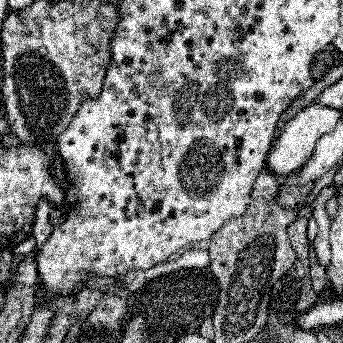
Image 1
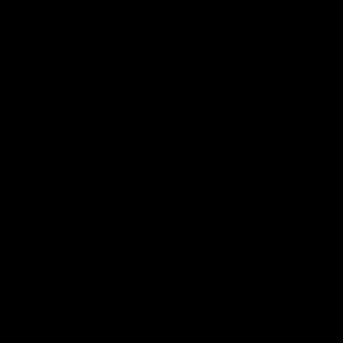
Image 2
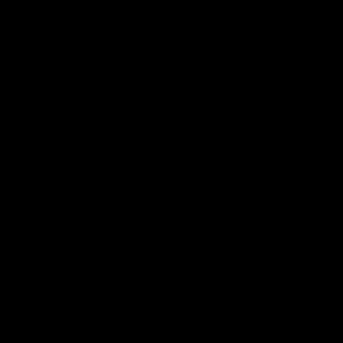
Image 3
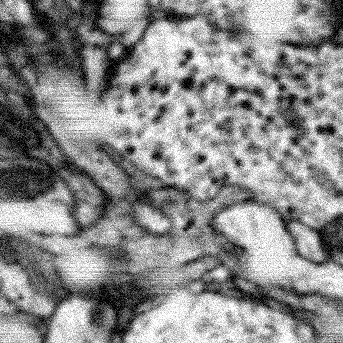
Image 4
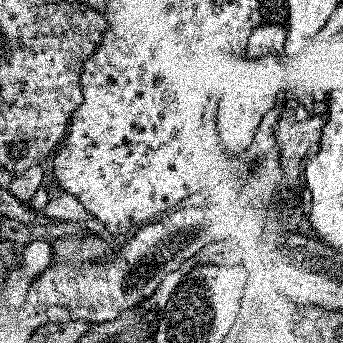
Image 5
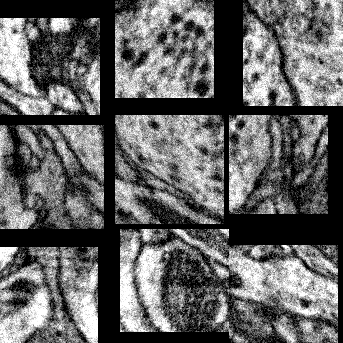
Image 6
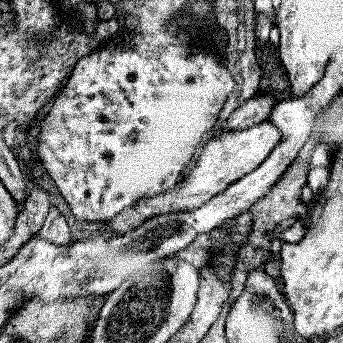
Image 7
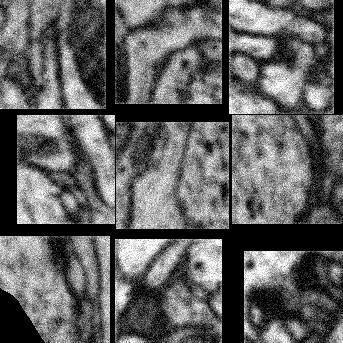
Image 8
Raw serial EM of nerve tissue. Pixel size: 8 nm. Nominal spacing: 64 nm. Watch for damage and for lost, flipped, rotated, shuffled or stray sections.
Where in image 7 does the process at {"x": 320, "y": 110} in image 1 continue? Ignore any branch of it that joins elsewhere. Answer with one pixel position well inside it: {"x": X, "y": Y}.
{"x": 224, "y": 159}

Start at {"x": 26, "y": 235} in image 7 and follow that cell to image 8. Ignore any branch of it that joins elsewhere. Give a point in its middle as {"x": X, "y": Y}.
{"x": 242, "y": 66}

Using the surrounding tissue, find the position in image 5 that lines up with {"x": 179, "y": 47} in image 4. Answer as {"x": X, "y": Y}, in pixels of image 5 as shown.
{"x": 91, "y": 141}

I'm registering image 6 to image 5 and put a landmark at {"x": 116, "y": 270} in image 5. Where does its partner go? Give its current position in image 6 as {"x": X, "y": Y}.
{"x": 243, "y": 268}

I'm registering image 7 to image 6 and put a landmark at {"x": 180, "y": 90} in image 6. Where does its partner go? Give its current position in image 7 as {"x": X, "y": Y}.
{"x": 137, "y": 115}

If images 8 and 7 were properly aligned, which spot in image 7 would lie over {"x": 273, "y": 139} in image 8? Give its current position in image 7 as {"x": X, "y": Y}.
{"x": 86, "y": 114}

